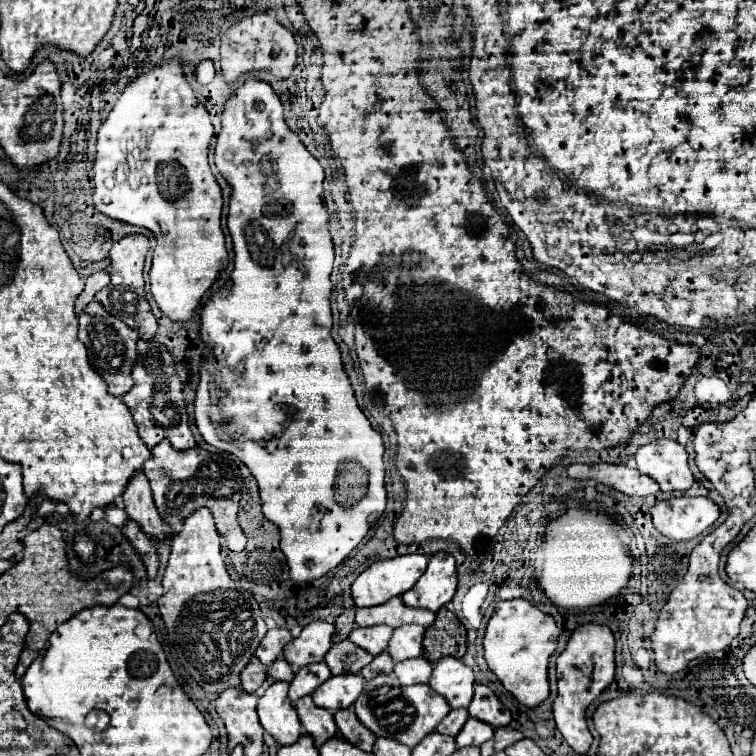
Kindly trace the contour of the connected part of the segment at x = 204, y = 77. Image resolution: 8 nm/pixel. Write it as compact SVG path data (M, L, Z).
M204 60L196 67L196 77L200 83L211 83L215 72L215 67L210 60Z

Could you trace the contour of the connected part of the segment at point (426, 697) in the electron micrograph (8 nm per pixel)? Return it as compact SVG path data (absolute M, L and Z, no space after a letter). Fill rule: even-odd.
M378 675L372 681L364 683L364 691L354 703L358 719L378 737L388 737L400 741L408 747L418 745L426 735L430 735L436 725L450 713L448 701L432 691L428 685L398 685L394 675Z

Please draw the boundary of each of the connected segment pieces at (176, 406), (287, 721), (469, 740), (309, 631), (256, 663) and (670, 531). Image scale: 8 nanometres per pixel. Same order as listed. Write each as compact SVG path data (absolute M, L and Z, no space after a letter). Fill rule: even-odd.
M138 339L136 353L138 353L138 359L132 367L134 385L128 393L122 395L122 399L128 405L128 409L132 411L140 439L146 443L148 449L152 449L162 439L170 439L170 443L182 451L196 447L196 439L188 427L184 385L178 377L176 363L174 363L168 347L154 341L154 339L150 339L150 341Z
M274 683L258 701L258 717L262 727L280 743L292 745L302 735L298 713L288 699L288 683Z
M468 719L466 725L460 729L460 733L456 735L456 747L468 747L468 745L482 745L488 739L492 739L494 729L490 725L484 725L478 719Z
M312 621L300 633L300 637L292 639L288 647L284 647L284 659L292 665L294 671L306 667L308 663L324 661L324 655L332 647L334 625L326 621Z
M252 657L250 663L244 667L244 671L240 673L240 685L244 691L254 693L266 679L266 667L260 663L260 659Z
M672 497L656 503L650 513L654 527L674 541L698 537L720 517L718 505L706 497Z

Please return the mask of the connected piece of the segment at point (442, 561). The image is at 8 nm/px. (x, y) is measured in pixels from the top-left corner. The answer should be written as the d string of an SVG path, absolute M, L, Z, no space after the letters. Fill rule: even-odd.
M438 551L432 555L416 587L412 587L412 591L406 591L402 599L408 607L422 607L430 609L432 613L438 613L440 607L452 601L456 593L456 583L458 583L458 573L452 553Z

